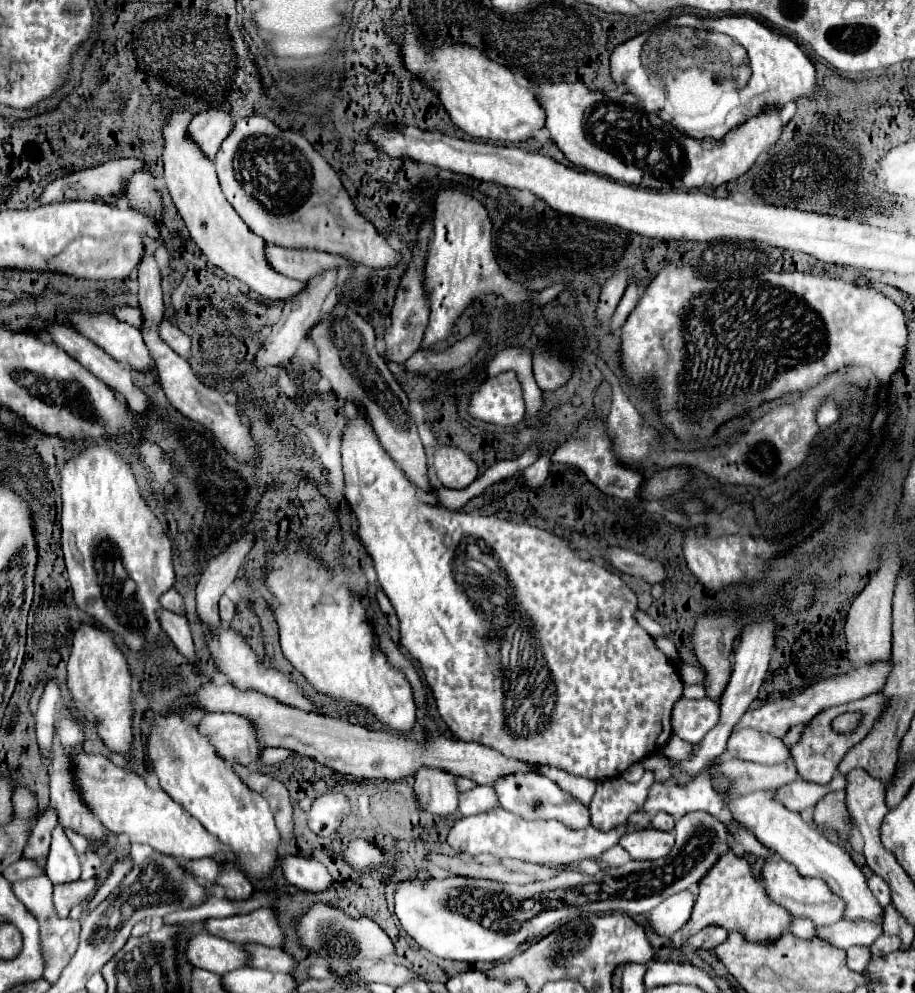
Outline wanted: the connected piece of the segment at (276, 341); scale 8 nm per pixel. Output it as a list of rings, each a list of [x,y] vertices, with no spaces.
[[[324,270],[324,274],[316,274],[316,278],[310,278],[304,286],[304,290],[300,290],[300,294],[292,296],[286,304],[284,304],[284,310],[282,310],[282,318],[272,326],[272,332],[268,336],[268,340],[264,342],[262,350],[258,352],[256,356],[256,362],[258,366],[264,366],[264,364],[270,364],[270,366],[278,366],[282,362],[288,362],[294,352],[298,350],[298,344],[302,342],[302,338],[308,334],[310,326],[320,318],[320,308],[322,308],[322,302],[326,298],[326,294],[332,290],[332,286],[336,284],[336,278],[338,278],[338,270]]]

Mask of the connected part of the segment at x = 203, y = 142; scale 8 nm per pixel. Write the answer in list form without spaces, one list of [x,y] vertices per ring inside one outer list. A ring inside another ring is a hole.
[[[210,108],[206,112],[196,114],[196,118],[190,122],[190,134],[200,144],[202,152],[214,160],[220,144],[232,130],[232,116],[226,110]]]

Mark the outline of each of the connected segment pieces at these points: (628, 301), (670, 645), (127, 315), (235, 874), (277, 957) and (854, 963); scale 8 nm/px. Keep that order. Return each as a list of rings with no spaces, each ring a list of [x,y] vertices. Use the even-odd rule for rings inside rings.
[[[632,280],[632,282],[628,284],[628,288],[626,288],[626,292],[624,292],[624,296],[622,296],[622,300],[620,300],[616,312],[614,312],[614,316],[612,316],[612,324],[610,324],[612,330],[618,330],[618,328],[626,322],[628,314],[630,314],[630,312],[634,310],[634,306],[636,306],[636,302],[638,302],[638,282]]]
[[[662,636],[662,638],[654,638],[654,642],[656,642],[656,648],[660,648],[668,658],[670,658],[670,662],[674,664],[674,666],[678,666],[680,664],[680,656],[674,646],[674,642],[668,638],[668,636]]]
[[[118,306],[118,308],[114,308],[110,314],[114,314],[116,318],[120,318],[122,322],[128,322],[128,324],[136,326],[138,330],[144,328],[144,318],[142,318],[138,306],[136,306],[136,308],[134,308],[134,306]]]
[[[224,864],[224,872],[220,874],[218,884],[224,886],[228,900],[250,900],[254,892],[248,878],[240,870],[236,870],[232,864]]]
[[[260,944],[246,946],[252,952],[252,968],[262,968],[268,972],[292,972],[298,966],[298,960],[288,954],[284,948],[268,948]]]
[[[852,946],[852,948],[846,950],[846,956],[848,956],[848,958],[846,958],[848,968],[854,970],[854,972],[862,972],[862,968],[864,968],[862,964],[868,964],[868,958],[870,958],[872,954],[870,954],[870,948],[866,948],[866,946],[862,946],[862,948],[860,948],[860,946],[856,946],[856,948]]]

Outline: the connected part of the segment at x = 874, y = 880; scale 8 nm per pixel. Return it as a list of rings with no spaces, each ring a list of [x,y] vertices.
[[[874,874],[872,878],[868,878],[868,888],[878,898],[878,902],[882,902],[884,906],[890,902],[890,888],[888,888],[888,884],[880,876]]]

